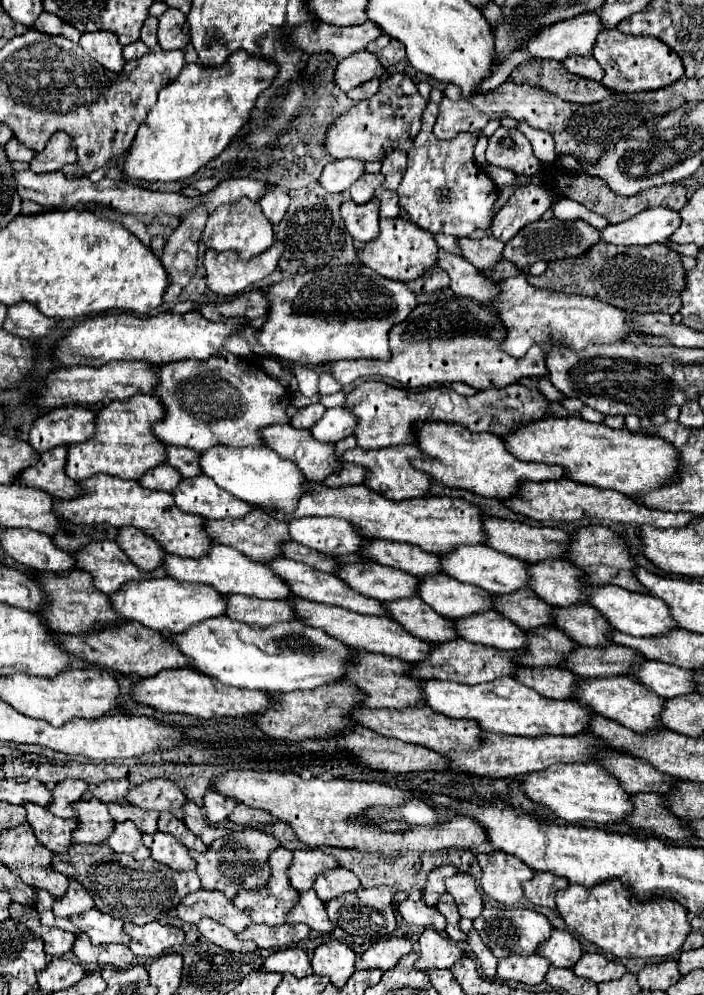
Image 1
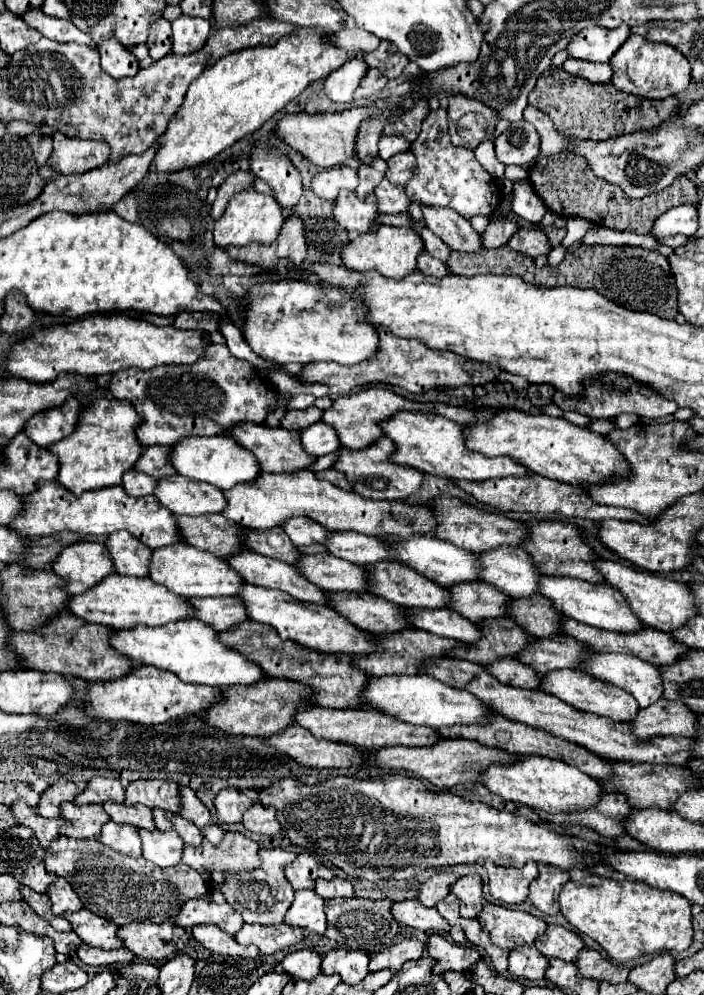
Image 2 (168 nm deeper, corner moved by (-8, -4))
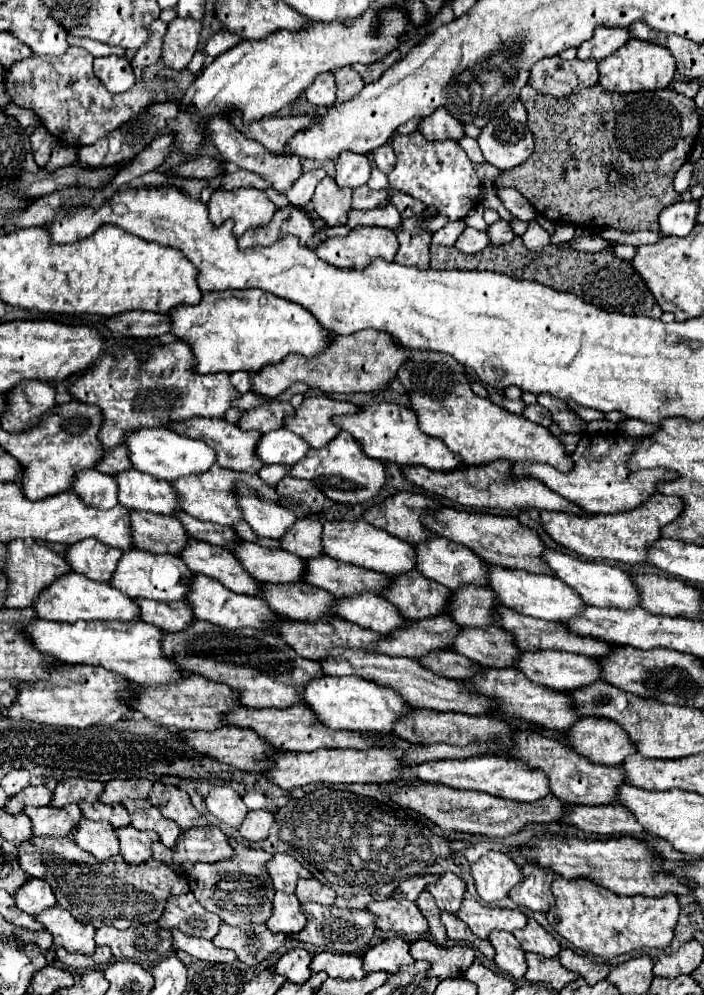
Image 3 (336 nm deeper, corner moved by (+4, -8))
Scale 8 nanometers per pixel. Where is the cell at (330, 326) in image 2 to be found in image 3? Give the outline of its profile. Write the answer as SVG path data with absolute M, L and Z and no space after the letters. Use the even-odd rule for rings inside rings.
M242 290L242 292L212 292L204 294L202 300L194 306L178 304L172 308L170 316L170 334L190 344L194 352L194 372L198 374L216 374L216 372L258 372L266 364L274 364L282 360L290 352L298 352L302 356L316 356L326 348L326 336L334 336L334 332L326 332L306 308L294 304L290 300L282 300L278 296L270 296L262 290Z

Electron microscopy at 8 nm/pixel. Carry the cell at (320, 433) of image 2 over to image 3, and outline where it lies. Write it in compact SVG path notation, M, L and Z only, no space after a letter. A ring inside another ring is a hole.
M278 428L260 436L254 454L266 466L268 464L290 466L302 460L302 456L306 456L308 450L310 446L300 436L294 436L286 428Z

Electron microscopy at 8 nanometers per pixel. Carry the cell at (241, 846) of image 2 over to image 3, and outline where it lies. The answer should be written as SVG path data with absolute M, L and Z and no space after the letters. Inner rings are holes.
M202 826L202 828L188 828L184 830L178 840L178 844L172 848L172 864L178 864L182 870L190 870L196 862L218 862L224 860L224 856L232 856L234 850L228 844L226 834L218 826Z

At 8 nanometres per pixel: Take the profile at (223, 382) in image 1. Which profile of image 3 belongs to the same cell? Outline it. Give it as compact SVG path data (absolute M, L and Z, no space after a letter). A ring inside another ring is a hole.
M176 340L150 350L148 360L138 360L130 348L114 346L90 370L68 386L74 400L98 406L102 410L102 428L98 442L104 448L122 444L122 436L136 428L162 428L168 420L186 420L190 416L222 418L230 404L240 396L230 384L228 374L196 374L190 344Z

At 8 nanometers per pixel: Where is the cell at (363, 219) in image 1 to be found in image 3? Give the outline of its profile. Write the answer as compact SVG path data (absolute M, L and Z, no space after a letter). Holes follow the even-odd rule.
M326 176L322 184L316 186L316 192L312 196L314 212L330 226L344 226L346 216L350 212L350 188L338 188L332 176Z

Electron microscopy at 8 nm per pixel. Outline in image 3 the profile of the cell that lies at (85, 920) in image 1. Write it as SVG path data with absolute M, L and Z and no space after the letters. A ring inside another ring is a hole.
M52 906L34 916L54 938L56 946L64 946L74 952L94 952L94 926L82 924L64 908Z

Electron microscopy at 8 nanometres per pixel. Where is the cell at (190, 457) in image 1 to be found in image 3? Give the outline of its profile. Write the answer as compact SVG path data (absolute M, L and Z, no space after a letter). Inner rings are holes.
M118 446L118 448L108 448L104 452L104 456L96 462L96 470L102 472L102 474L118 474L118 472L124 472L126 468L130 468L130 462L126 458L126 448L124 446Z

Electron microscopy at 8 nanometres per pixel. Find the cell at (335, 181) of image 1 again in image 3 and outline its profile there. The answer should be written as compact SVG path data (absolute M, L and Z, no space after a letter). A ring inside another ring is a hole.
M310 170L310 172L304 172L304 174L292 184L292 188L290 188L284 196L288 198L288 202L290 202L292 206L304 208L304 206L308 206L308 202L312 200L314 188L316 188L316 184L318 184L324 176L326 176L324 170Z

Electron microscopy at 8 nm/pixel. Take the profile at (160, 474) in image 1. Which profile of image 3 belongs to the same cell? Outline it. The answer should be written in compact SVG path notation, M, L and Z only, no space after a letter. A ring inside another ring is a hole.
M88 468L88 470L78 472L78 474L72 478L70 490L72 490L86 506L92 506L92 508L98 508L98 510L110 510L110 508L114 508L114 506L118 504L118 498L116 498L116 494L118 494L118 484L114 484L114 476L106 476L106 474L98 472L98 470L90 470L90 468Z

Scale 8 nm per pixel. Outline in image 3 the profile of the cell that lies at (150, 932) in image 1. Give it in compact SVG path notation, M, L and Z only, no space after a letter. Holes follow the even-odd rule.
M156 922L136 924L126 930L102 926L96 930L96 944L110 946L116 958L128 958L140 964L156 964L172 948L170 930L160 928Z

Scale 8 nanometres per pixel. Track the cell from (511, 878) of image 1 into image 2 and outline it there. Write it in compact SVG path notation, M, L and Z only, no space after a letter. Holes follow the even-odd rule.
M492 860L484 862L484 868L490 878L490 894L504 904L520 904L528 896L528 886L538 878L538 864L530 862L522 868L502 868Z

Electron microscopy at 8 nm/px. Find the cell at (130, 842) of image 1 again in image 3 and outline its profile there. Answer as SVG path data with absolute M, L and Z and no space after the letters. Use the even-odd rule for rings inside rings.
M80 818L72 832L72 840L86 852L98 856L98 860L110 858L118 854L118 838L114 836L114 828L106 822L94 822Z

